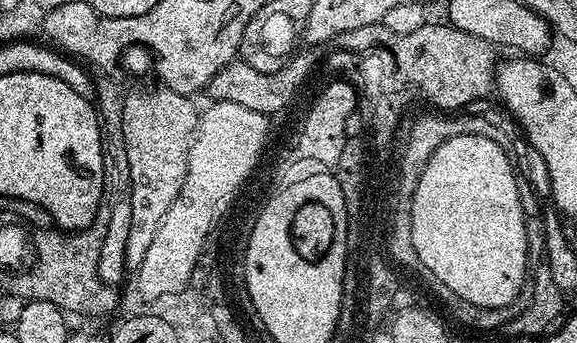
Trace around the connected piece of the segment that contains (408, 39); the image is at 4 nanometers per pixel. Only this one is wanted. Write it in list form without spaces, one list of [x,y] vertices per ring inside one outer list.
[[[427,21],[415,32],[403,35],[392,32],[383,22],[360,25],[360,29],[340,33],[336,43],[339,48],[348,51],[370,52],[379,48],[389,51],[396,70],[405,72],[405,77],[419,83],[426,94],[440,104],[453,106],[468,99],[476,101],[487,98],[496,87],[499,52],[494,44],[480,37],[472,37],[472,33],[464,33],[450,26],[449,22],[441,22]]]

